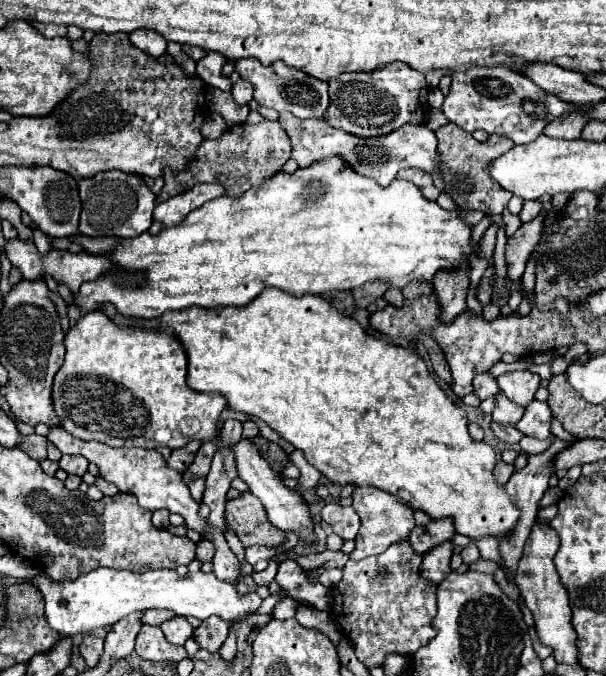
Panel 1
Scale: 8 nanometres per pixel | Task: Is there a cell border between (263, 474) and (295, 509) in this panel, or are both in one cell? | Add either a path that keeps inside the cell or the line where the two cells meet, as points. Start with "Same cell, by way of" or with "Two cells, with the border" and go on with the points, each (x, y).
Same cell, by way of (280, 493)

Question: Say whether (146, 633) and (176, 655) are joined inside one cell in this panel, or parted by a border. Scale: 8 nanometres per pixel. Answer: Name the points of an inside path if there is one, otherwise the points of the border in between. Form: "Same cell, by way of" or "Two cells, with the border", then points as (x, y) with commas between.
Same cell, by way of (160, 657)

